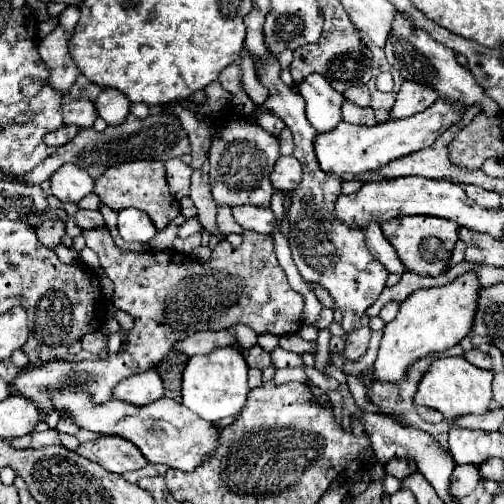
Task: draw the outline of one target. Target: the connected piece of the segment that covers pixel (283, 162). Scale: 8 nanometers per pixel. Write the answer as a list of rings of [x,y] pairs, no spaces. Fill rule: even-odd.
[[[280,156],[274,164],[274,172],[270,174],[270,182],[276,190],[290,192],[298,186],[302,180],[302,168],[300,162],[294,160],[294,156]]]

